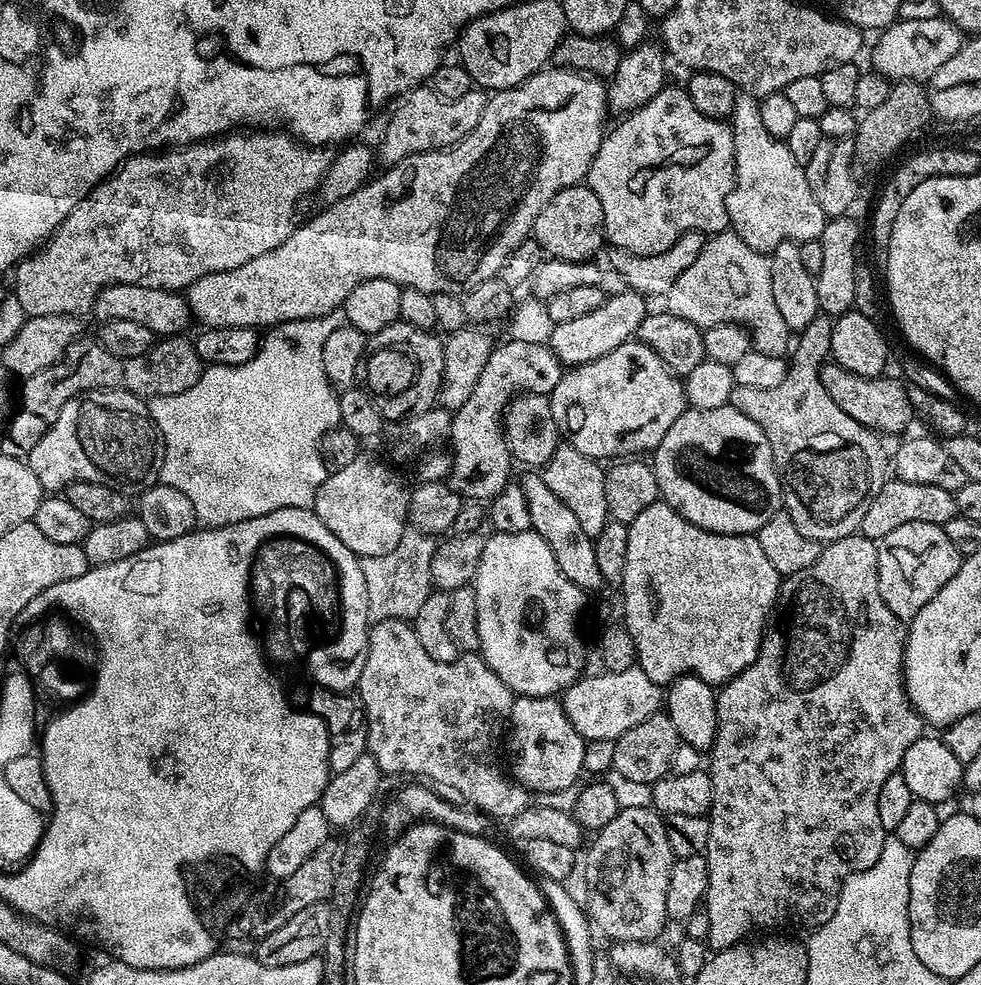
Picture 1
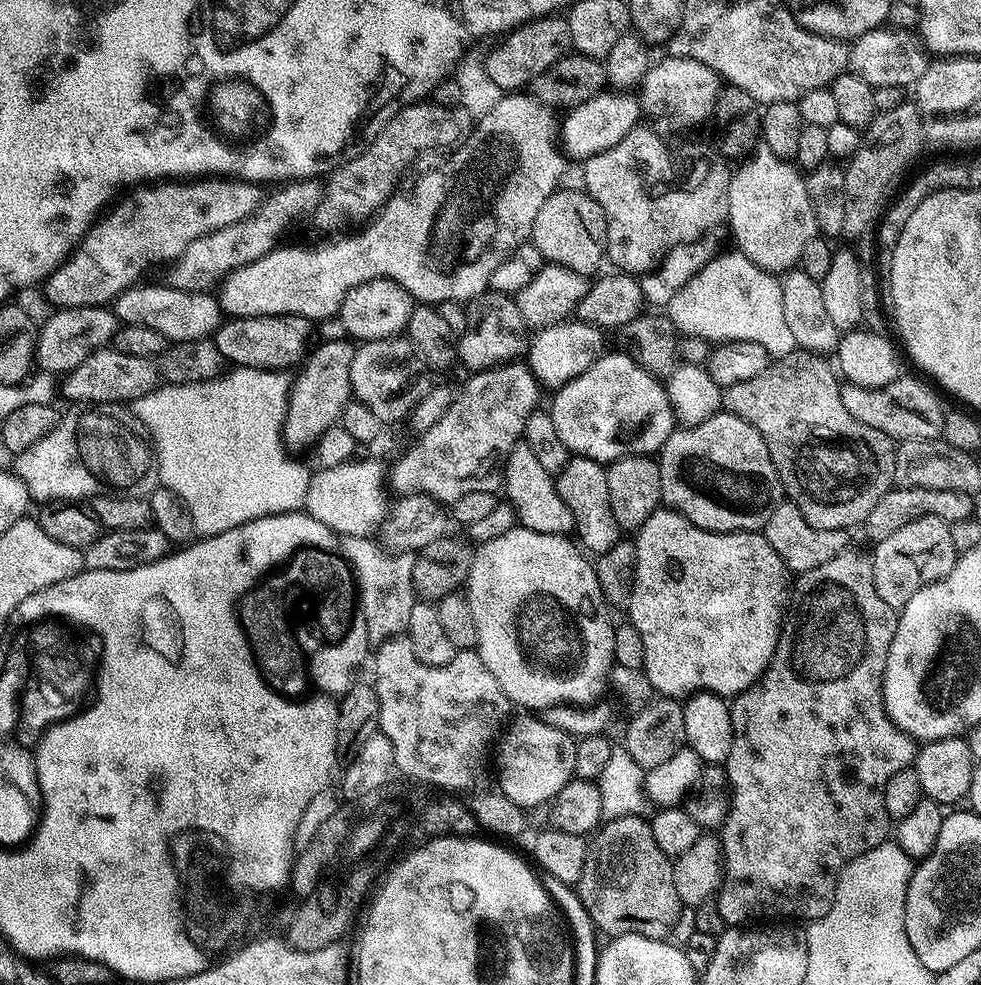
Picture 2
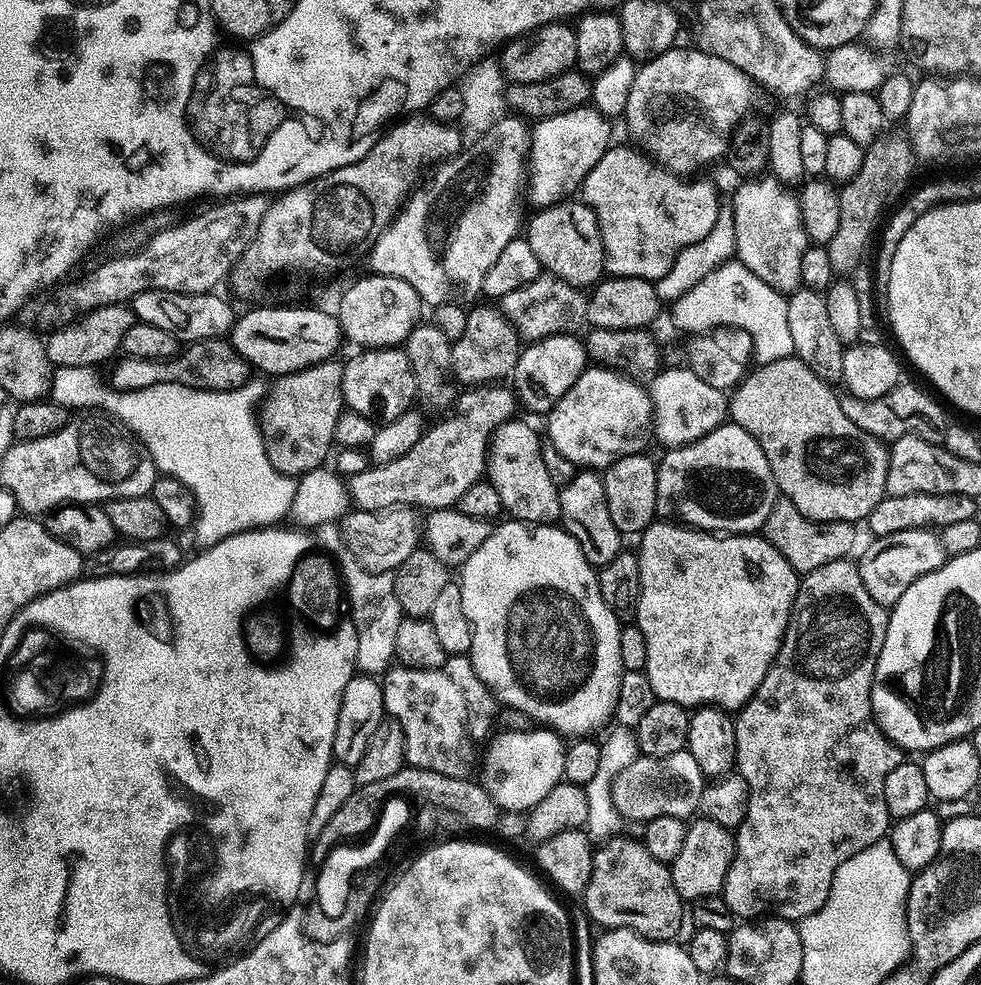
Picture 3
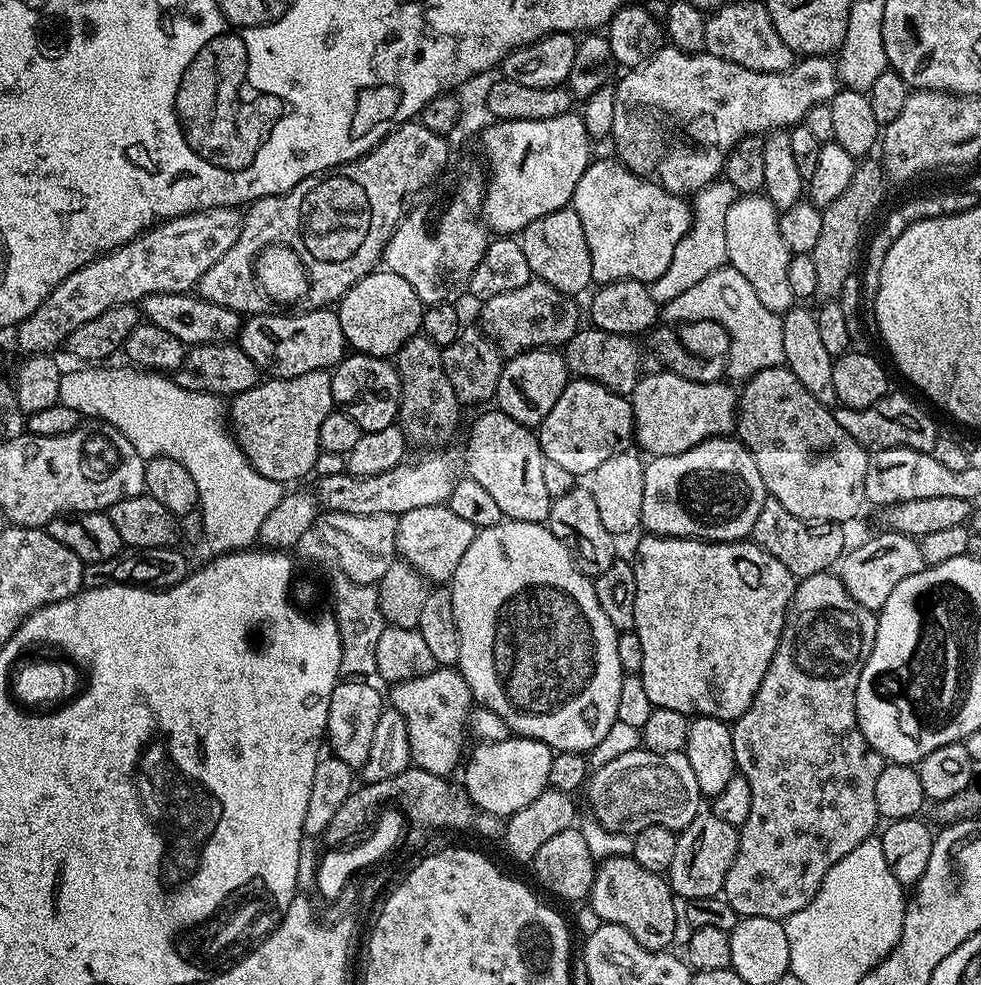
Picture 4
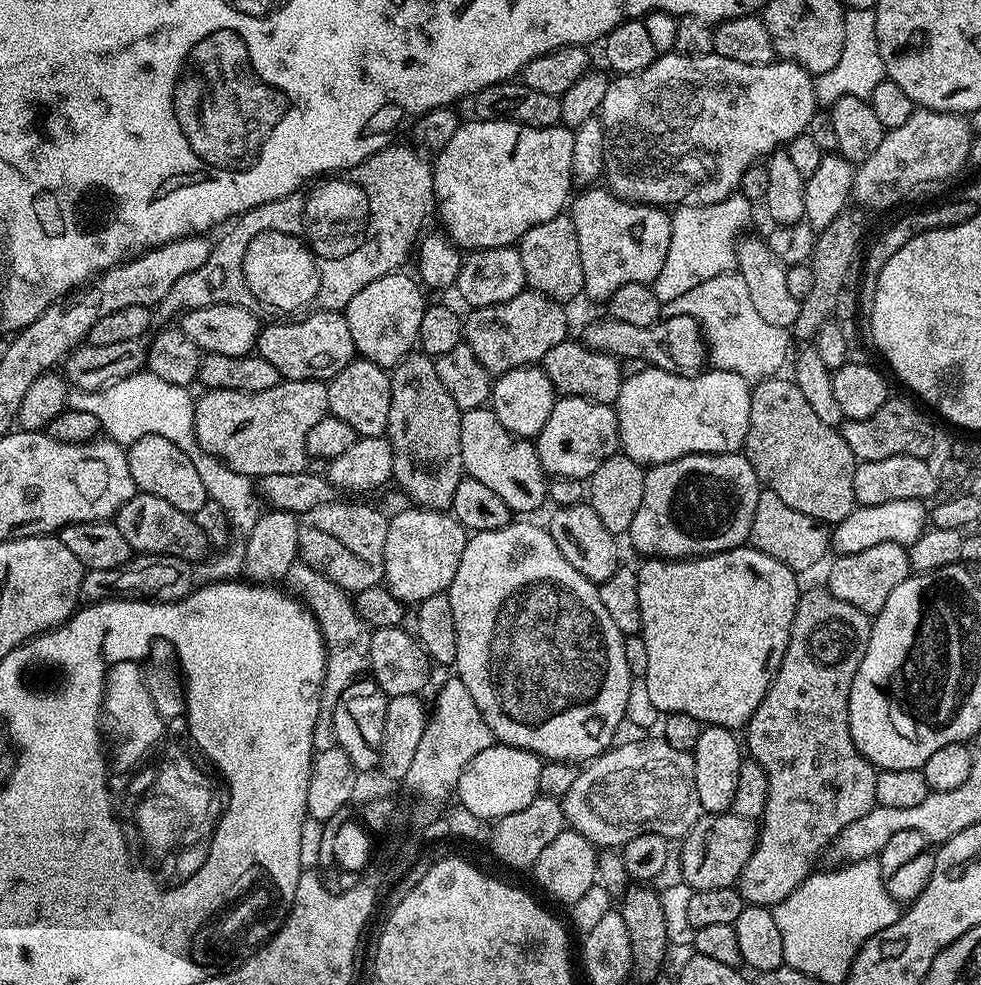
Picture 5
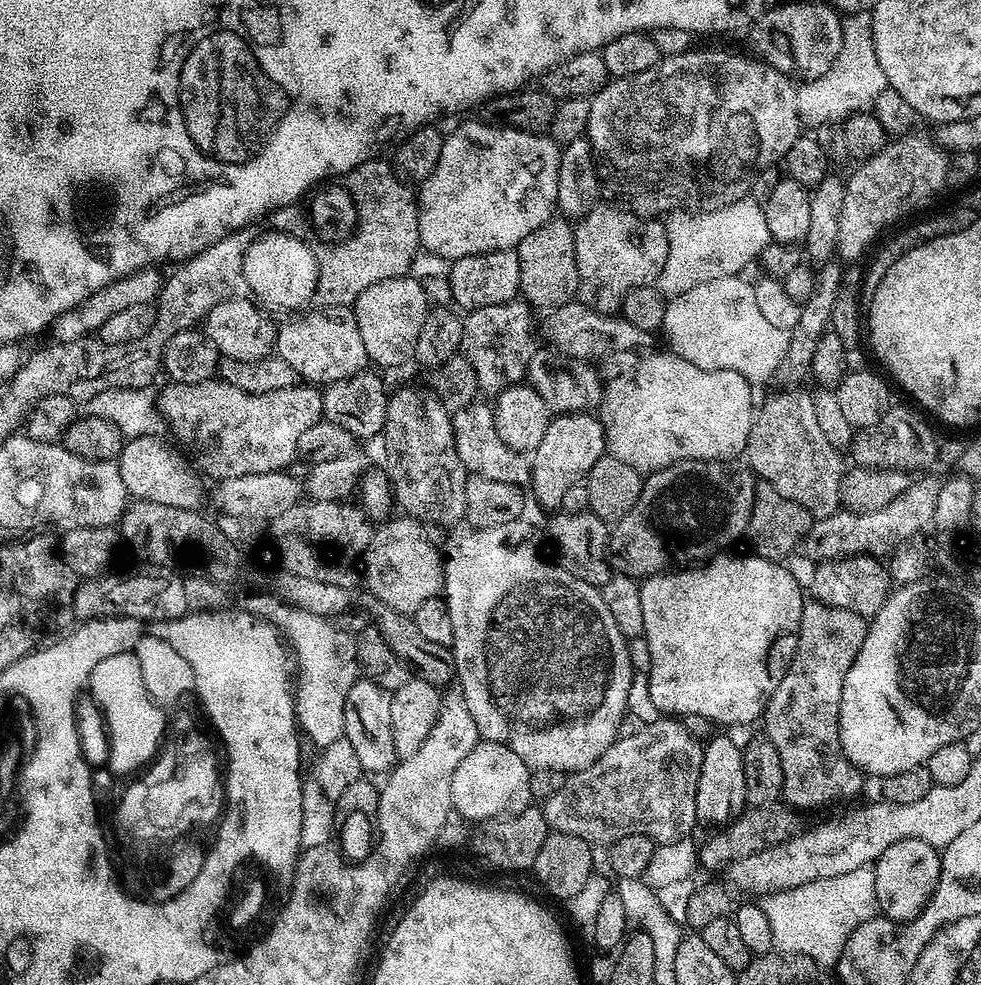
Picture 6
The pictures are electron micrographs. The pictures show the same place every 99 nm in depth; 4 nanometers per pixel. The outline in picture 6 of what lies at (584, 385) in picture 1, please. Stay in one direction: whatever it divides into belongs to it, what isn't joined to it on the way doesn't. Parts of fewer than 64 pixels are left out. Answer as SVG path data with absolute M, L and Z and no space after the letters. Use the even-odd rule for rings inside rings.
M590 414L553 415L546 426L546 434L542 434L542 442L538 442L535 452L530 456L530 492L532 488L537 502L542 507L552 508L548 510L559 509L562 498L566 498L570 486L581 483L594 466L594 462L598 462L598 458L605 455L605 452L604 430L599 419Z

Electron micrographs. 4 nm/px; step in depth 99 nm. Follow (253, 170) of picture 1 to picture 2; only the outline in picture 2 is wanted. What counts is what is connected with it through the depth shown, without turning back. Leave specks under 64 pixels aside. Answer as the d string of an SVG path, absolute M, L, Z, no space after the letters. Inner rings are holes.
M168 178L163 182L148 182L133 187L125 200L117 199L80 237L79 244L72 249L68 259L43 281L42 289L57 309L111 305L120 293L141 283L151 268L176 262L195 240L247 219L262 203L260 188L259 183L241 178Z

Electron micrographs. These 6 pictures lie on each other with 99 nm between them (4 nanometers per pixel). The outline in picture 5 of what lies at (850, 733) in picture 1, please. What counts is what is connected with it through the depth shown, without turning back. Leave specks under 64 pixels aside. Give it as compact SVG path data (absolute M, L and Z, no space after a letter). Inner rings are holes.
M820 586L820 588L812 588L803 593L801 595L800 601L798 602L798 606L796 607L796 613L794 614L794 622L792 623L792 629L790 630L790 642L786 646L786 654L782 658L782 662L780 663L780 669L776 672L776 677L772 680L772 685L768 687L768 693L766 694L766 698L764 701L760 703L758 706L758 710L754 710L754 714L748 720L746 725L746 731L748 731L748 744L746 740L746 748L750 751L751 759L756 760L760 763L760 765L764 768L764 773L768 776L768 797L766 798L766 810L764 811L764 815L762 817L762 823L759 825L760 832L758 831L758 835L756 836L756 846L753 848L752 853L750 854L750 858L748 860L743 861L742 867L740 868L740 879L738 881L738 891L740 893L740 897L745 900L748 904L758 904L761 906L775 906L780 904L782 901L786 899L787 896L790 895L804 880L808 879L810 873L813 871L812 863L816 860L816 855L819 854L820 851L827 849L829 845L831 845L832 841L836 839L836 836L842 830L846 830L846 826L850 826L850 822L858 822L858 818L862 818L869 812L870 809L877 807L876 802L876 774L878 769L874 765L870 763L863 756L862 753L854 746L854 738L850 734L850 722L848 721L848 707L850 706L850 686L854 682L854 674L858 674L858 666L862 662L862 658L866 654L866 646L868 645L868 639L870 638L870 634L872 633L872 620L866 613L862 610L858 610L858 606L850 606L850 602L842 602L842 598L834 598L834 594L830 594L828 592L827 587Z

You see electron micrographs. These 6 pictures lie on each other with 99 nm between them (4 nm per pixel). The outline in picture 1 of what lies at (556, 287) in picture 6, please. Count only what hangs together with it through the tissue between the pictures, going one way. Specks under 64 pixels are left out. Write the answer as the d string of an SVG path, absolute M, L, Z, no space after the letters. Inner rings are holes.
M584 182L558 190L558 194L542 206L532 227L531 239L539 242L545 257L566 262L591 261L595 257L592 255L606 244L602 202L598 202L598 194Z

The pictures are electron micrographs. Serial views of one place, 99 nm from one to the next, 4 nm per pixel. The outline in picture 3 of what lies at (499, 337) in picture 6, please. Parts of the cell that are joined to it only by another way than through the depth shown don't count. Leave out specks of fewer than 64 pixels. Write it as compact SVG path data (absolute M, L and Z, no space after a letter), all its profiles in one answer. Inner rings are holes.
M547 274L534 278L534 282L526 282L526 286L518 286L518 290L510 290L510 294L498 300L500 311L524 342L579 333L579 328L586 324L587 305L588 297L581 289L570 286L570 282L562 278Z

